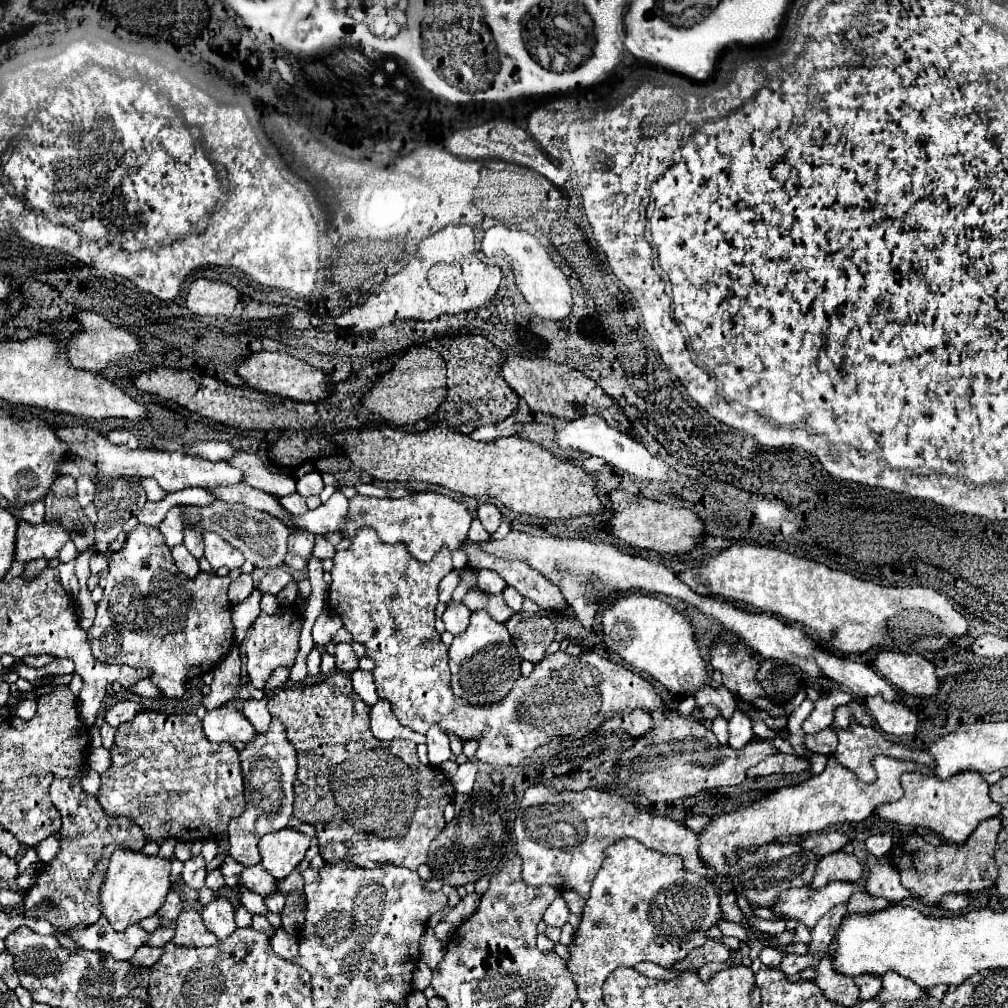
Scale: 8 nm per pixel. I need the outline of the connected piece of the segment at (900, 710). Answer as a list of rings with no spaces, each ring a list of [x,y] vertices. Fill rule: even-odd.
[[[867,697],[865,705],[883,733],[903,737],[917,729],[917,715],[901,703],[887,703],[883,697]]]

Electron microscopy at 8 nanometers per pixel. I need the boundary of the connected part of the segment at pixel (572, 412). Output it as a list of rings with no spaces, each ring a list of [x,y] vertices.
[[[509,351],[505,353],[505,361],[503,361],[503,377],[511,385],[511,389],[527,401],[531,411],[541,411],[553,417],[563,417],[567,421],[577,419],[577,411],[581,403],[587,403],[589,391],[597,387],[593,379],[589,379],[577,369],[559,365],[551,359],[529,359],[521,355],[511,355]]]

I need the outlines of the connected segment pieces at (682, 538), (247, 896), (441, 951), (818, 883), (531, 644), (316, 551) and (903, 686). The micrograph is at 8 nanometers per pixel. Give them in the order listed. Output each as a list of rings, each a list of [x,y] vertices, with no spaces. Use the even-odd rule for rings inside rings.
[[[611,491],[609,501],[613,505],[613,517],[607,521],[607,531],[629,545],[653,549],[657,553],[687,553],[703,537],[703,523],[689,509],[679,509],[645,497],[635,497],[627,491]]]
[[[239,883],[239,891],[241,891],[241,905],[243,905],[243,907],[247,907],[247,911],[265,915],[267,907],[265,907],[265,903],[263,903],[263,897],[261,897],[259,893],[255,893],[255,891],[249,891],[249,889],[247,889],[243,883]]]
[[[427,927],[425,935],[421,939],[421,961],[429,969],[437,971],[439,963],[441,963],[441,959],[445,955],[445,951],[447,951],[447,945],[435,937],[435,929],[433,927]]]
[[[835,851],[829,855],[823,855],[817,863],[815,877],[811,881],[813,889],[821,889],[831,881],[859,881],[863,875],[863,865],[855,855],[847,855],[843,851]]]
[[[545,611],[537,613],[515,613],[507,623],[517,653],[521,659],[537,663],[543,659],[547,647],[555,637],[555,625]]]
[[[321,535],[315,537],[315,547],[313,547],[313,555],[319,559],[333,559],[335,555],[335,547]]]
[[[881,649],[875,655],[875,667],[883,679],[907,695],[927,699],[937,693],[935,665],[919,653],[897,653],[891,649]]]

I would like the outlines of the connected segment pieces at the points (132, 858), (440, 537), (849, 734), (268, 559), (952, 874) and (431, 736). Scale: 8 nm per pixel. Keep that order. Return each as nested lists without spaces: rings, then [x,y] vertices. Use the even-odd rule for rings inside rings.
[[[117,849],[111,855],[107,877],[99,893],[99,907],[101,907],[101,915],[113,925],[115,931],[123,931],[129,925],[139,923],[141,919],[151,917],[159,911],[159,907],[167,897],[167,891],[171,889],[169,869],[171,869],[169,859],[147,857],[141,851]]]
[[[433,491],[409,493],[401,499],[391,499],[391,497],[377,499],[377,497],[355,495],[353,499],[349,499],[347,521],[345,521],[343,529],[339,529],[339,533],[343,537],[353,537],[357,533],[357,529],[367,525],[377,531],[377,535],[379,535],[379,539],[383,539],[383,543],[389,543],[389,545],[403,543],[403,545],[407,545],[409,553],[415,559],[427,563],[439,549],[445,547],[445,549],[453,551],[461,543],[465,543],[471,521],[473,521],[473,515],[469,513],[469,509],[461,501],[455,501],[443,493],[433,493]]]
[[[851,721],[849,729],[837,729],[837,739],[839,739],[839,745],[837,749],[833,751],[833,757],[837,759],[839,765],[847,767],[849,771],[853,771],[861,781],[865,783],[871,783],[875,781],[877,773],[871,765],[873,757],[875,755],[893,755],[893,757],[905,757],[905,759],[913,759],[915,763],[931,763],[931,755],[927,751],[921,751],[921,749],[915,749],[915,747],[907,747],[907,745],[899,745],[899,743],[893,743],[889,741],[883,733],[879,733],[877,729],[873,727],[863,727],[859,725],[857,721]]]
[[[213,501],[207,507],[199,507],[199,505],[175,505],[175,507],[171,507],[167,517],[159,525],[159,531],[163,533],[165,545],[169,549],[173,549],[175,545],[183,545],[185,521],[189,521],[191,529],[195,529],[195,531],[215,531],[217,535],[227,539],[231,545],[241,549],[245,559],[251,561],[261,571],[267,571],[271,567],[279,567],[283,563],[285,553],[287,553],[289,529],[285,525],[281,525],[277,517],[271,517],[263,511],[249,509],[243,503]]]
[[[991,817],[981,821],[977,829],[971,833],[969,841],[955,845],[943,843],[939,847],[927,843],[917,833],[903,835],[891,849],[891,863],[897,867],[901,875],[901,883],[905,889],[915,893],[917,901],[925,907],[939,907],[943,897],[949,893],[965,893],[965,891],[985,891],[995,885],[997,867],[993,859],[997,833],[1001,829],[1001,819]]]
[[[433,725],[427,731],[427,749],[429,749],[429,763],[435,767],[439,767],[443,761],[451,759],[449,737],[439,729],[439,725]]]

